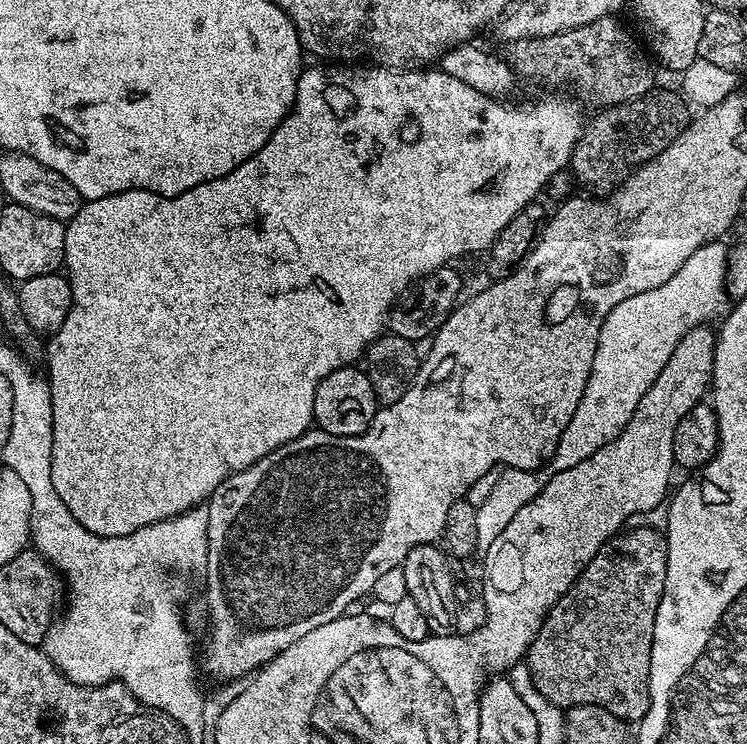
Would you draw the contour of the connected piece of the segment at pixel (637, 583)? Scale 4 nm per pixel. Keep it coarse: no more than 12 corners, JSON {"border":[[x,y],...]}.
{"border":[[661,529],[607,540],[526,663],[561,710],[650,710]]}

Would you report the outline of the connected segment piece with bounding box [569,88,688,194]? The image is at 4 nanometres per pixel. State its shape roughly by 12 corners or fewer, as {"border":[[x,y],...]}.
{"border":[[653,89],[603,107],[570,172],[600,194],[670,146],[685,101]]}

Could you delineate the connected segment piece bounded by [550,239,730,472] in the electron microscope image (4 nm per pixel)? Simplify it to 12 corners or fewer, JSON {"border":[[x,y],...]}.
{"border":[[730,248],[618,302],[552,472],[618,438],[674,346],[725,311]]}

